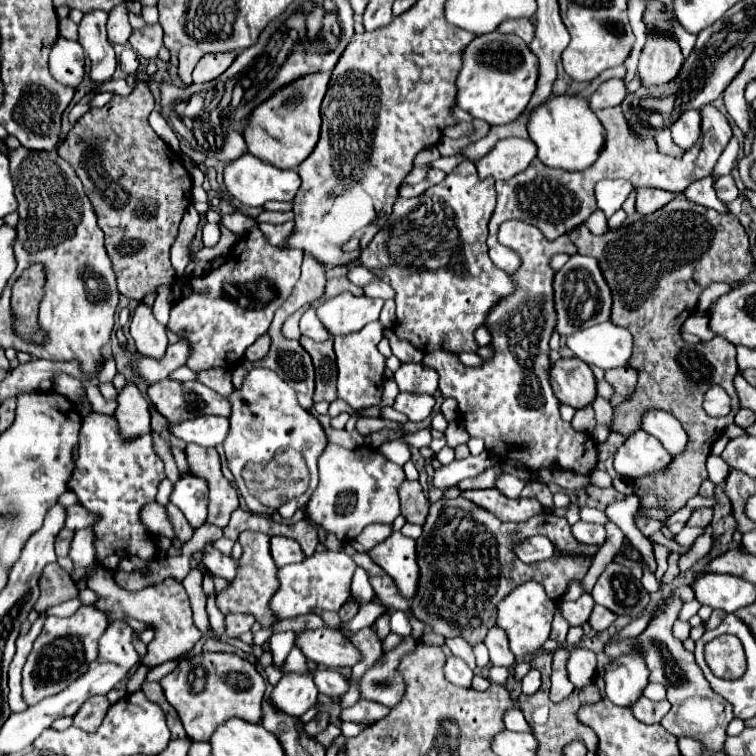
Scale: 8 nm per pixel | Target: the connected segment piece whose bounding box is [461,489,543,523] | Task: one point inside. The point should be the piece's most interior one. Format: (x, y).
(506, 509)

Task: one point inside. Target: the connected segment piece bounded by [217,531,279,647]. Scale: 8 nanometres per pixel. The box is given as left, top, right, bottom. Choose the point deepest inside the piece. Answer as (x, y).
(255, 583)

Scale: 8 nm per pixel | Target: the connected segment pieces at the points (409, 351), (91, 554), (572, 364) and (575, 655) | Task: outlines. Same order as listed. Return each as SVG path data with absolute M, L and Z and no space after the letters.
M384 329L384 337L389 339L393 355L395 355L402 363L415 362L420 363L424 357L424 352L413 347L411 343L399 339L391 329Z
M87 527L87 529L81 529L81 531L75 533L75 539L73 539L71 551L69 551L69 557L75 563L75 571L71 575L75 583L81 581L83 573L87 571L87 567L91 567L91 565L97 563L95 541L97 541L97 535L95 535L93 527Z
M561 357L555 361L549 369L549 379L555 397L565 405L581 409L595 399L595 375L589 365L577 357Z
M585 647L569 649L567 675L575 687L583 687L583 685L593 683L595 667L597 667L597 661L595 661L595 653L591 649L585 649Z

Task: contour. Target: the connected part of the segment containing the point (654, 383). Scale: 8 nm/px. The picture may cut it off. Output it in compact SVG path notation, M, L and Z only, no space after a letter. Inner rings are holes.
M677 195L663 209L651 215L645 215L637 219L635 223L623 225L621 229L607 231L605 235L597 237L585 225L579 225L569 233L569 239L577 245L577 251L581 255L589 255L597 259L599 269L613 297L611 323L629 329L633 335L633 355L631 355L629 367L633 367L639 373L639 381L631 399L623 401L614 408L611 431L621 433L627 439L641 428L642 417L647 410L663 409L671 413L675 419L679 419L683 429L689 435L687 451L671 461L667 473L651 475L635 483L635 493L641 499L641 509L663 509L667 513L675 513L683 509L683 505L699 493L701 483L707 479L705 463L707 463L707 457L711 455L711 445L713 441L717 441L723 429L733 423L733 417L737 415L737 395L733 389L733 379L739 373L739 367L735 363L735 345L731 345L723 337L715 337L707 343L697 343L697 345L685 343L681 339L681 325L689 317L689 309L695 309L697 295L709 283L723 282L734 285L751 271L747 233L743 231L741 223L737 221L733 213L715 213L715 209L693 205L685 201L683 195ZM711 385L721 385L731 397L731 413L727 417L715 419L705 413L703 397Z

